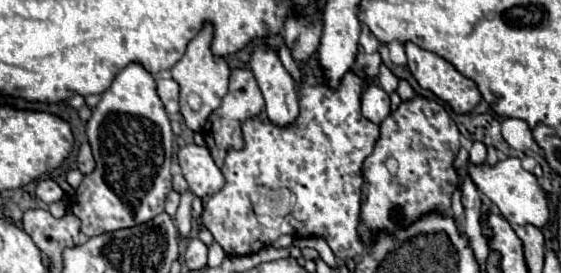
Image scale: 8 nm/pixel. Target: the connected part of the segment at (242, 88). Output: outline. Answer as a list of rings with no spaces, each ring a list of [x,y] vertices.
[[[234,68],[232,74],[230,74],[230,88],[228,88],[228,94],[224,96],[222,104],[218,106],[218,110],[214,110],[210,116],[208,116],[208,132],[204,134],[210,134],[214,142],[206,142],[208,144],[208,150],[214,158],[214,162],[218,166],[224,164],[224,158],[228,154],[230,148],[234,150],[240,150],[244,148],[244,138],[242,138],[242,124],[248,120],[248,118],[256,118],[260,112],[264,110],[264,98],[262,98],[262,92],[254,80],[254,74],[250,68]]]

